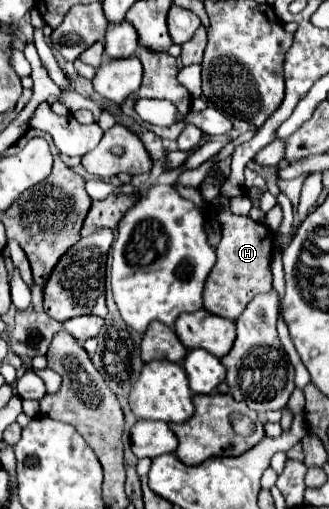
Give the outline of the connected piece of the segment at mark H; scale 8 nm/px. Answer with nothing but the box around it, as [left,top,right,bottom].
[204,197,274,321]

